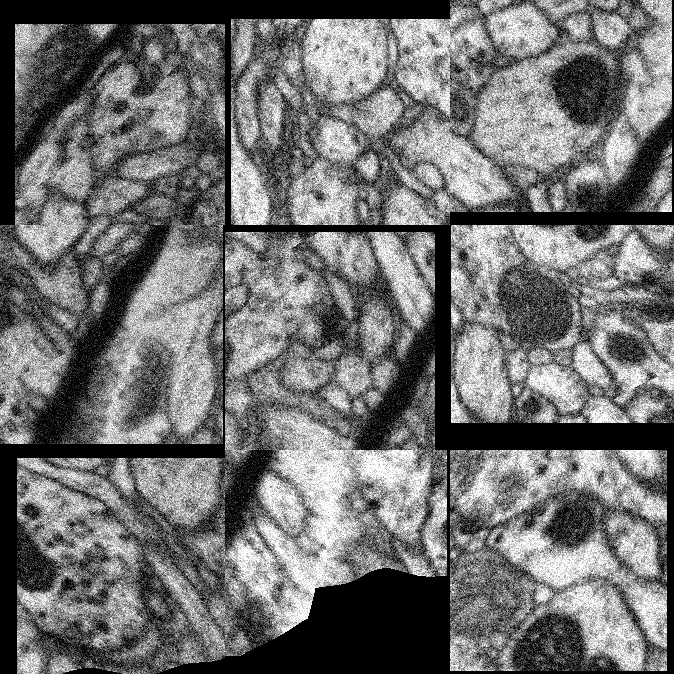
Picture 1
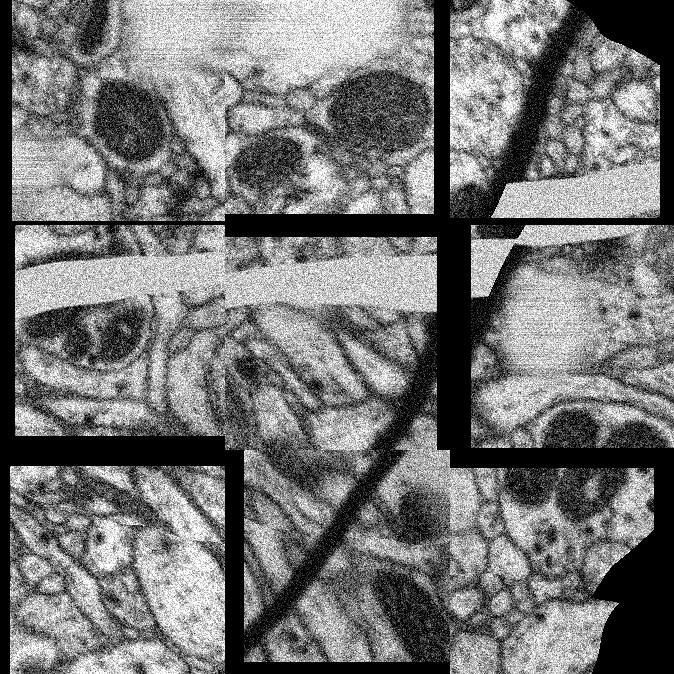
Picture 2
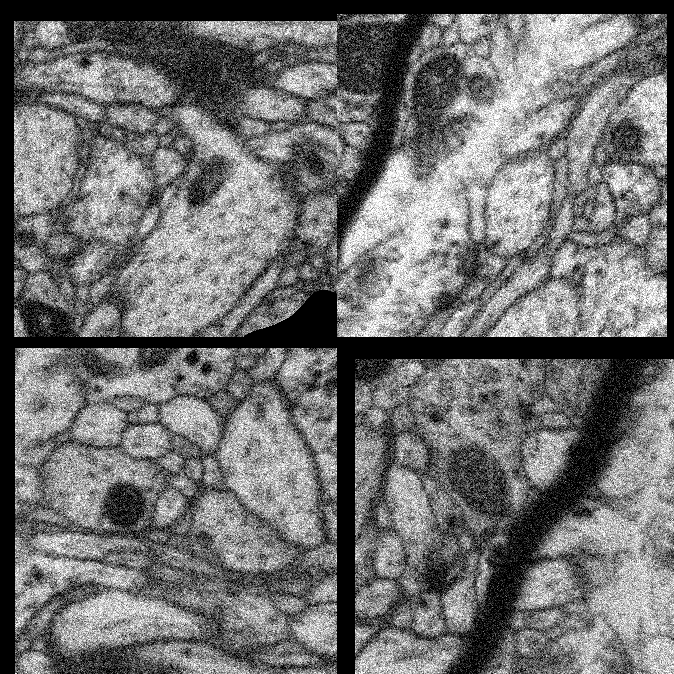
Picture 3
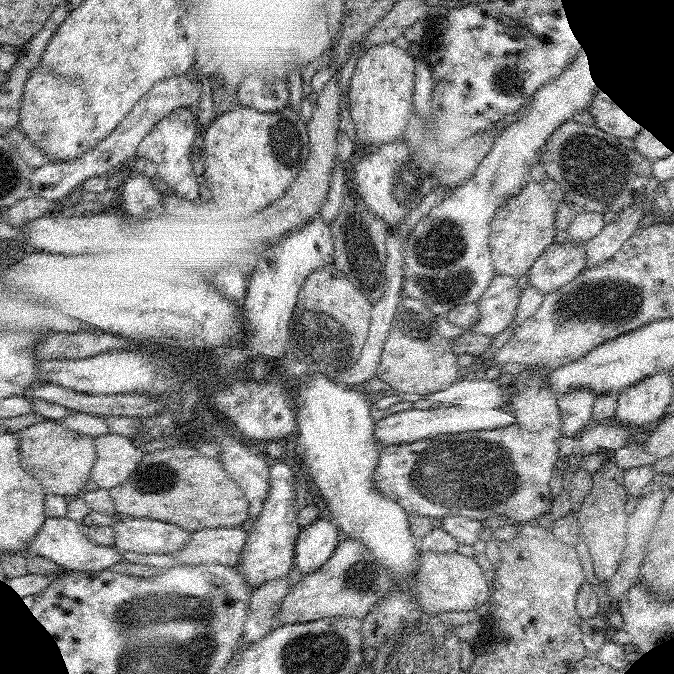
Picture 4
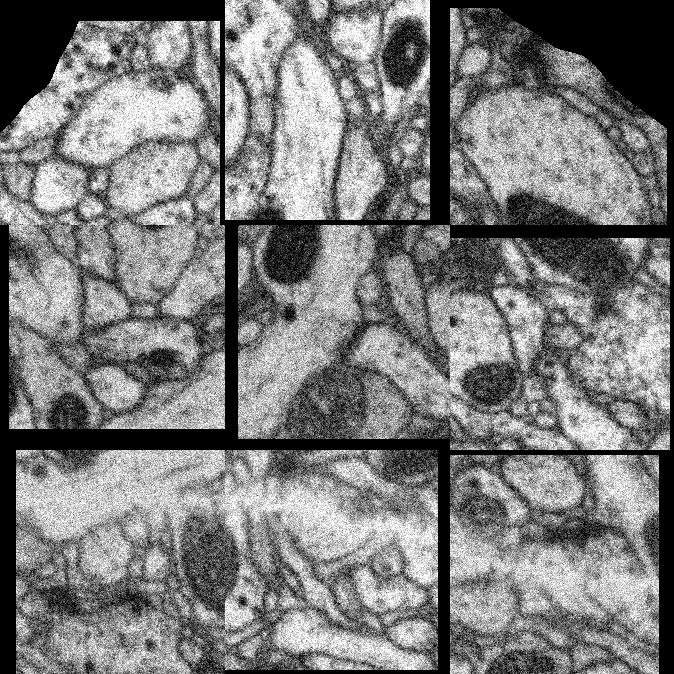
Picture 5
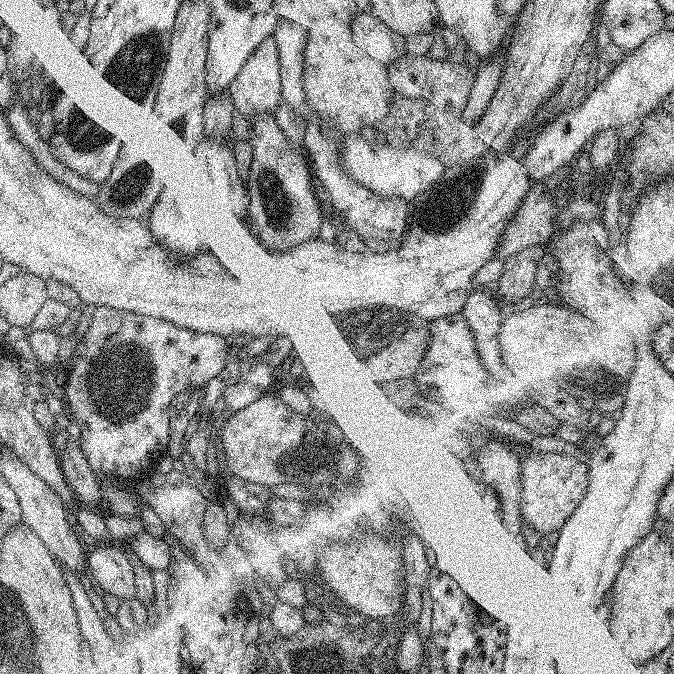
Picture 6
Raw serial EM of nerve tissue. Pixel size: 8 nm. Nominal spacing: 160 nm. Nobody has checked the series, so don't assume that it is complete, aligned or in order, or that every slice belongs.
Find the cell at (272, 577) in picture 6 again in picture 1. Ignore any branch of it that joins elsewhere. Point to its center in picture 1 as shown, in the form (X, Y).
(283, 502)

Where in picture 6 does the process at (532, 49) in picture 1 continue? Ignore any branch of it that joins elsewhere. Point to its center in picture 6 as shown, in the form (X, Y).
(261, 82)

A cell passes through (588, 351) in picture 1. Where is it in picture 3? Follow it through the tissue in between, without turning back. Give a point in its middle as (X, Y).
(460, 607)

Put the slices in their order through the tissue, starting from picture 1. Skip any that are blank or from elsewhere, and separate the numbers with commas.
1, 2, 3, 4, 5, 6

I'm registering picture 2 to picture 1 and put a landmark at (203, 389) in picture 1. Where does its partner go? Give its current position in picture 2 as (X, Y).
(71, 391)

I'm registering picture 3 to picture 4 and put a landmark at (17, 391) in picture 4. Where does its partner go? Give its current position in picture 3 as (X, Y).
(290, 607)

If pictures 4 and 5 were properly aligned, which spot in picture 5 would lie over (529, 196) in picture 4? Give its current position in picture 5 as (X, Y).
(500, 616)

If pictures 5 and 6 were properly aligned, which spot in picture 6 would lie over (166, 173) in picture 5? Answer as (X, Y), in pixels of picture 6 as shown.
(408, 11)

